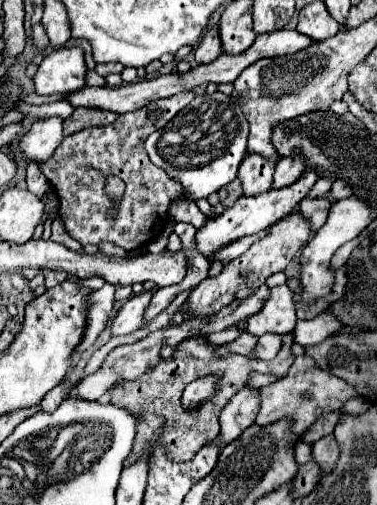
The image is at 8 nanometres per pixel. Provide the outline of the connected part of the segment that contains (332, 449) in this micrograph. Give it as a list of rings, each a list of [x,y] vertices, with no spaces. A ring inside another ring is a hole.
[[[330,434],[330,436],[324,436],[320,438],[318,442],[314,442],[312,446],[312,456],[316,458],[316,462],[324,468],[324,474],[328,474],[332,468],[334,468],[334,462],[338,460],[338,444],[336,444],[336,438]]]

